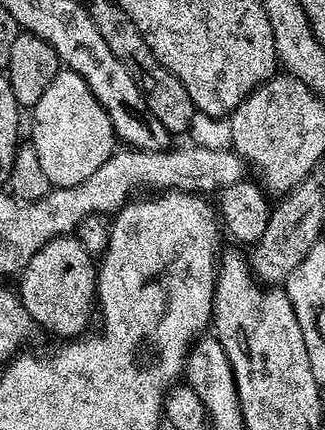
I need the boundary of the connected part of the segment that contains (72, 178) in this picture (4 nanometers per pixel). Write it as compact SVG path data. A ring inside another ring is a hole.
M60 69L50 88L46 88L42 100L31 107L30 114L30 141L38 152L46 180L50 180L53 187L82 185L87 178L94 176L94 172L98 172L98 168L102 168L102 164L106 164L108 157L117 149L118 139L110 124L110 116L106 116L106 108L98 104L94 92L90 92L90 84L86 84L78 72Z

